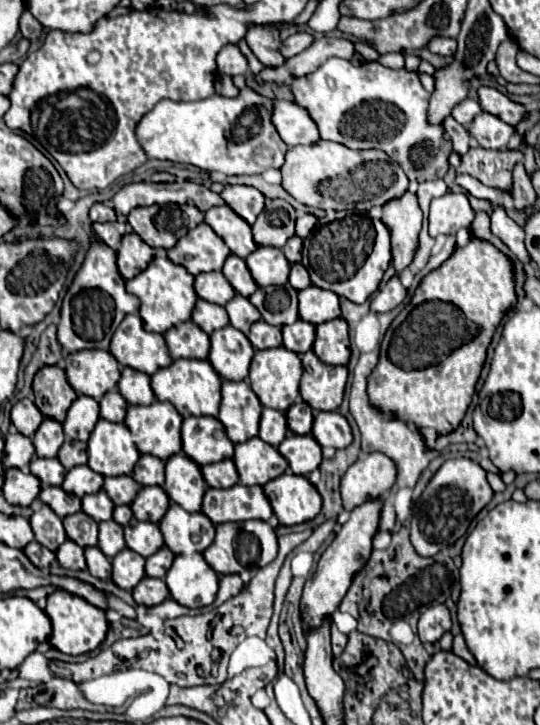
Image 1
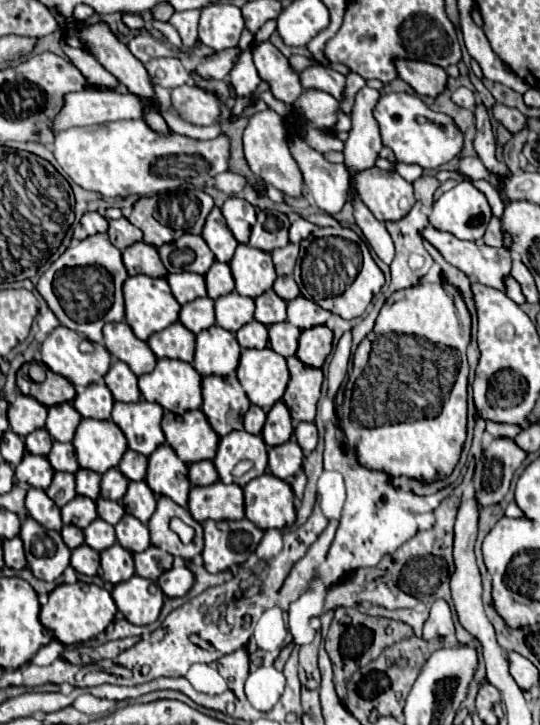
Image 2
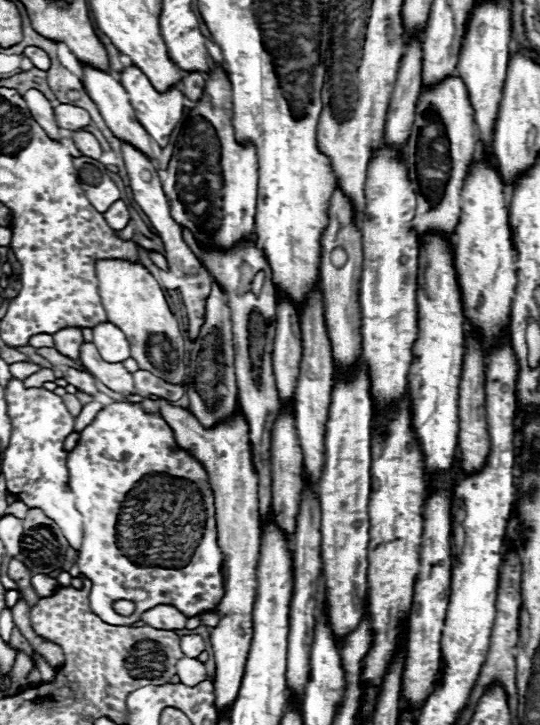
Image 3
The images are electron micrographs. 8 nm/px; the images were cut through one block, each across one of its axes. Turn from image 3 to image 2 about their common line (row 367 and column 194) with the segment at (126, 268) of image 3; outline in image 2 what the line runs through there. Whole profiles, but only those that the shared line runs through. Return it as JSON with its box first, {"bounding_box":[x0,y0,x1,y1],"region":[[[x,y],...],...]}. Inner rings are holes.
{"bounding_box":[54,120,230,198],"region":[[[122,120],[122,122],[108,122],[102,126],[68,128],[58,132],[54,140],[54,156],[62,166],[62,170],[84,190],[94,190],[108,198],[130,194],[154,196],[178,190],[184,182],[204,188],[210,178],[214,178],[220,172],[226,172],[230,166],[230,138],[220,134],[214,140],[196,140],[176,132],[160,134],[152,130],[144,120]]]}

